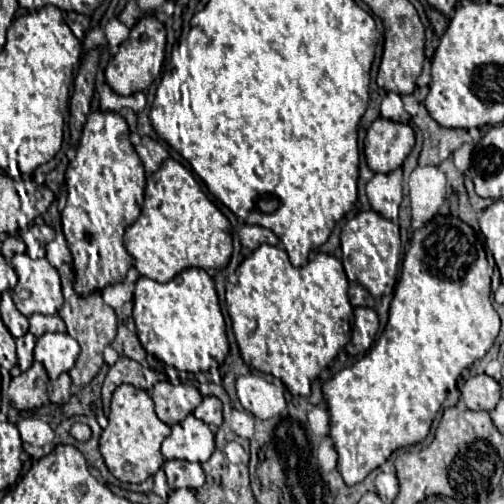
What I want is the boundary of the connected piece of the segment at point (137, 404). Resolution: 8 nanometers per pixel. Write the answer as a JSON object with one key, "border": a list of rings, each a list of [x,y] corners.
{"border":[[[123,384],[113,394],[109,424],[99,438],[99,452],[105,460],[107,470],[117,480],[141,484],[143,480],[153,476],[165,462],[159,448],[161,448],[161,442],[169,436],[169,432],[171,428],[157,418],[153,400],[149,398],[149,394],[145,390]]]}

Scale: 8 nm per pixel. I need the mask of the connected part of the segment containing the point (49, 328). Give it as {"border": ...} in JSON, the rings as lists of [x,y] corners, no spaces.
{"border":[[[33,314],[29,318],[29,332],[39,338],[45,332],[65,332],[65,322],[53,314],[53,316],[45,316],[45,314]]]}

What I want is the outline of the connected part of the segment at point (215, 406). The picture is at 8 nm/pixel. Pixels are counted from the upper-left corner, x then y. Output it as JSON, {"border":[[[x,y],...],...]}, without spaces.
{"border":[[[207,396],[207,398],[203,398],[203,402],[195,408],[195,418],[199,418],[199,420],[203,420],[205,424],[211,424],[211,426],[221,426],[221,422],[223,422],[223,416],[221,416],[221,402],[219,402],[219,398],[215,398],[215,396]]]}

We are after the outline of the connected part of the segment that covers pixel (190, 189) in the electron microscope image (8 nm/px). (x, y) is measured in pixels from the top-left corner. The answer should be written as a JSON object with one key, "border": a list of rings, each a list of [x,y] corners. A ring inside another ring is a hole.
{"border":[[[167,158],[163,166],[147,178],[141,214],[125,230],[123,242],[141,276],[169,282],[185,268],[225,268],[232,255],[232,235],[229,220],[205,196],[193,174],[179,162]]]}

